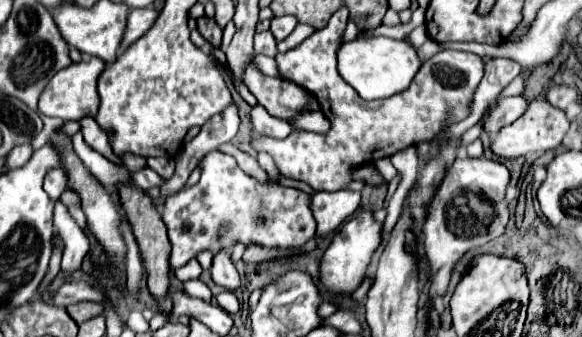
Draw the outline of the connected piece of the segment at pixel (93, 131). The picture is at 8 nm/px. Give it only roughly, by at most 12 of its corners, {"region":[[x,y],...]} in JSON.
{"region":[[80,119],[84,141],[110,161],[114,151],[110,135],[96,123],[96,119]]}

